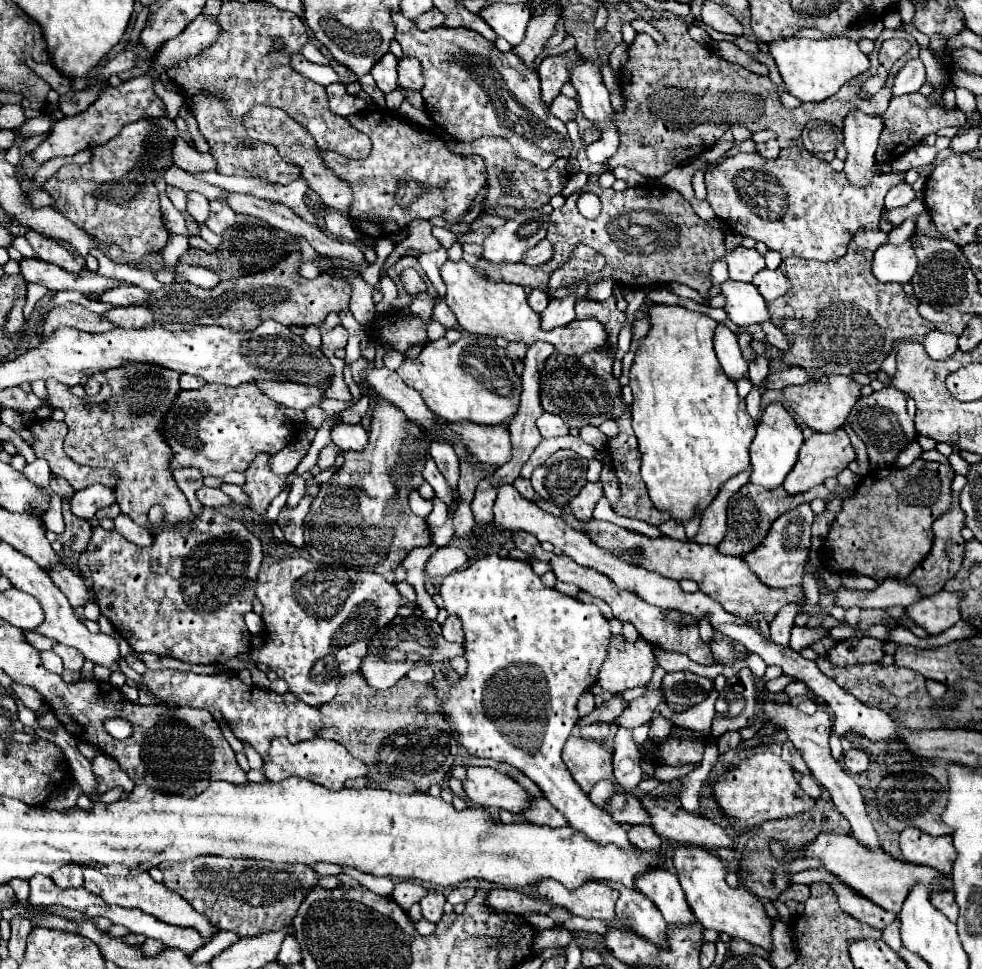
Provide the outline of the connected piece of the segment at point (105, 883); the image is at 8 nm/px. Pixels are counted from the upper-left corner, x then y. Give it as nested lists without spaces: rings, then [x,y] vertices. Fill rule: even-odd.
[[[82,865],[82,873],[84,873],[84,889],[90,893],[100,895],[108,905],[120,905],[126,909],[140,909],[160,921],[166,921],[170,925],[182,925],[182,927],[194,927],[200,933],[204,933],[204,937],[210,939],[212,933],[216,933],[216,927],[210,925],[210,921],[200,915],[198,911],[194,911],[194,907],[180,897],[176,891],[170,891],[166,885],[156,883],[148,873],[138,873],[138,875],[128,875],[128,879],[124,877],[110,877],[110,875],[102,875],[98,869]]]

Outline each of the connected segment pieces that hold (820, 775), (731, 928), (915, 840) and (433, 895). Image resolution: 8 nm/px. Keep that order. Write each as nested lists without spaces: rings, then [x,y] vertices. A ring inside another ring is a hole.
[[[766,701],[764,709],[762,709],[762,715],[760,715],[758,723],[756,723],[756,729],[762,727],[764,721],[774,721],[776,725],[780,725],[788,733],[788,739],[794,743],[794,747],[802,751],[802,757],[804,757],[808,769],[812,771],[812,775],[818,779],[818,783],[822,783],[824,789],[828,789],[828,793],[830,793],[834,805],[838,807],[838,811],[850,821],[852,837],[856,841],[860,841],[864,847],[876,849],[880,845],[878,843],[878,833],[876,833],[876,829],[872,825],[872,819],[866,813],[866,805],[864,805],[864,799],[860,795],[860,787],[842,769],[842,765],[838,761],[834,761],[834,757],[830,755],[828,737],[830,737],[830,731],[832,731],[832,723],[830,723],[828,713],[816,711],[814,715],[806,715],[806,713],[802,713],[798,709],[792,709],[792,705],[772,705],[772,703]]]
[[[676,847],[672,851],[672,861],[676,865],[676,875],[686,895],[688,907],[694,917],[704,925],[704,929],[714,929],[720,933],[728,933],[730,937],[744,939],[752,945],[758,945],[766,951],[772,951],[772,921],[764,911],[760,899],[744,887],[730,887],[726,883],[726,867],[724,861],[706,849],[700,847]]]
[[[908,827],[900,833],[902,861],[912,865],[926,865],[944,875],[950,875],[956,851],[950,835],[932,837],[920,829]]]
[[[428,891],[428,895],[420,901],[420,907],[422,907],[422,915],[426,921],[432,921],[432,923],[438,923],[442,919],[442,907],[446,903],[446,897],[440,893],[440,891]]]

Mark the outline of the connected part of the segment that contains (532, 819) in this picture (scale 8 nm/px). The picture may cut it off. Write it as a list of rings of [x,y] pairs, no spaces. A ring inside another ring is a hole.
[[[532,797],[528,809],[524,809],[522,815],[528,819],[528,823],[536,825],[548,825],[548,827],[566,825],[566,819],[548,801],[544,801],[544,797]]]

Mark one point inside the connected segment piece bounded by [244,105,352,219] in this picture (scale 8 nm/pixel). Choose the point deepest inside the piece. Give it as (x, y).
(294, 143)

